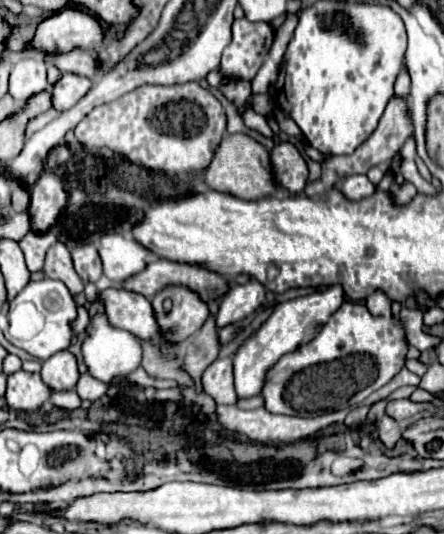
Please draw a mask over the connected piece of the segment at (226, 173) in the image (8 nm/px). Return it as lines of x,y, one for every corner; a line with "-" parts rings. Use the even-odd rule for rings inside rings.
226,134
218,150
214,152
210,166
202,170
200,176
202,176
202,182
208,184
212,190
228,192
242,200
258,200
258,198
272,196
276,192
276,186
272,182
270,156
266,148
246,134

